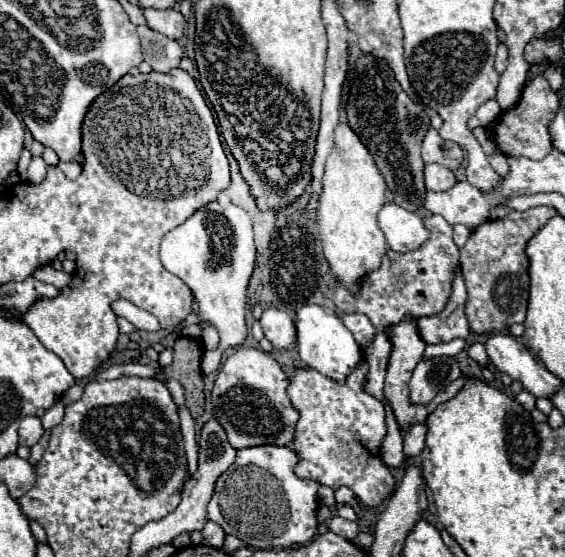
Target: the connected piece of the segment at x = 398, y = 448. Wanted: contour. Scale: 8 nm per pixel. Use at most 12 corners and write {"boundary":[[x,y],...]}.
{"boundary":[[389,404],[387,436],[381,446],[383,462],[405,468],[403,432],[393,418]]}

